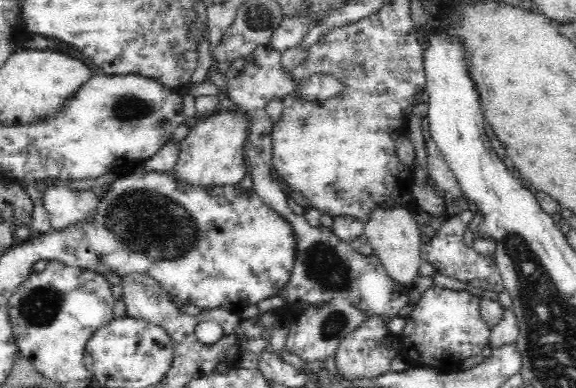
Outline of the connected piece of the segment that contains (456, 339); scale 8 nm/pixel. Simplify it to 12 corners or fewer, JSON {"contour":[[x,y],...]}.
{"contour":[[432,285],[399,336],[409,367],[444,372],[489,345],[477,297]]}

